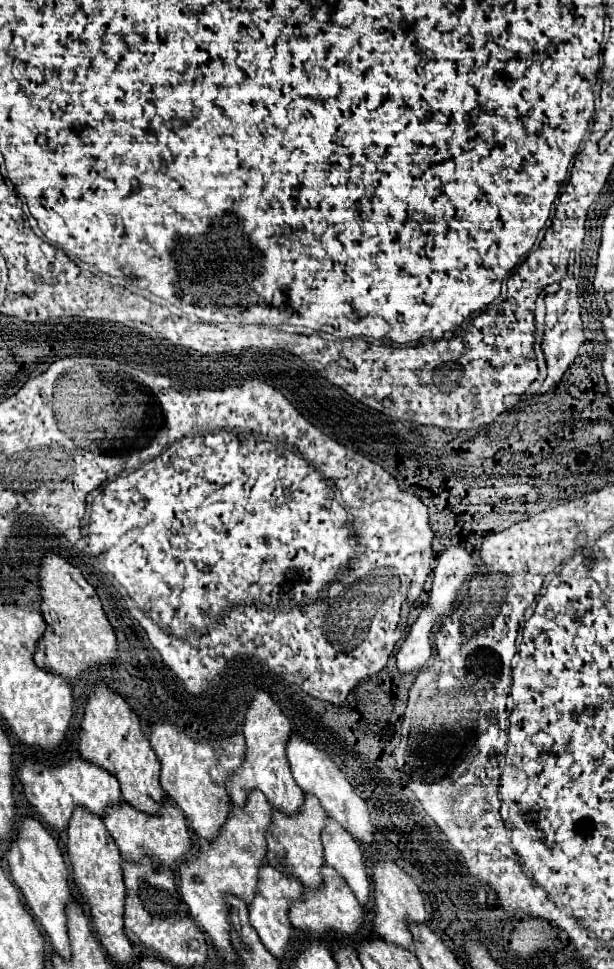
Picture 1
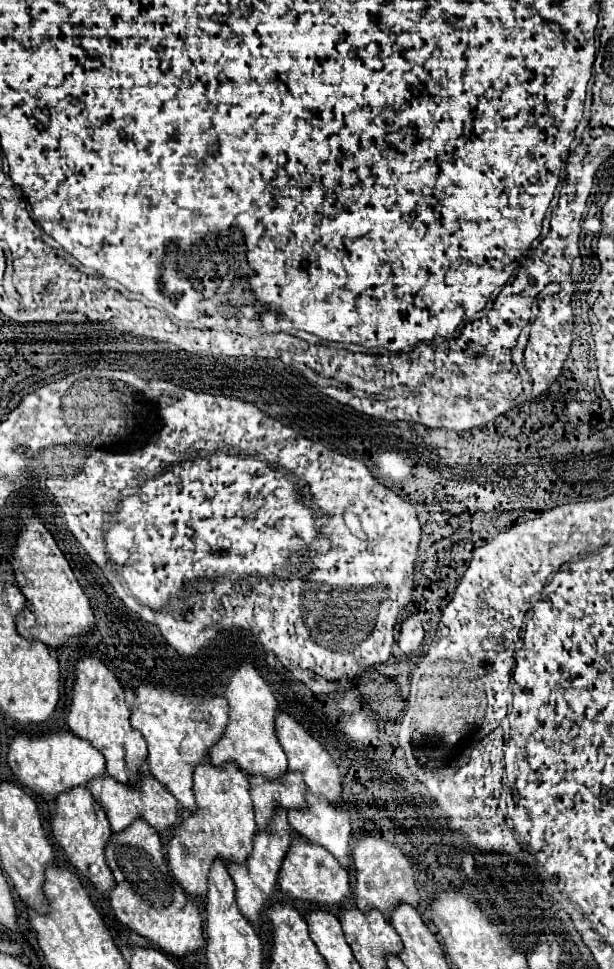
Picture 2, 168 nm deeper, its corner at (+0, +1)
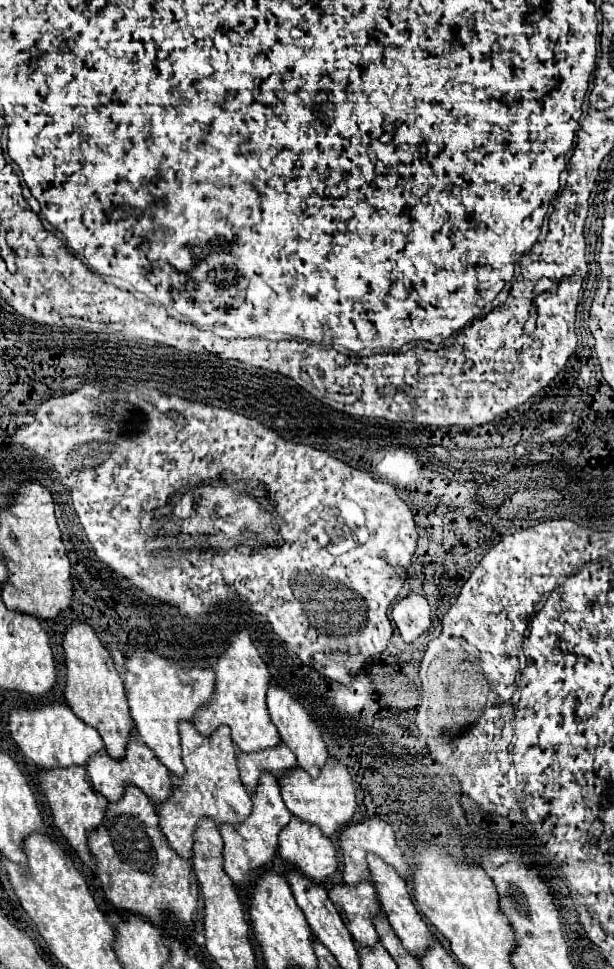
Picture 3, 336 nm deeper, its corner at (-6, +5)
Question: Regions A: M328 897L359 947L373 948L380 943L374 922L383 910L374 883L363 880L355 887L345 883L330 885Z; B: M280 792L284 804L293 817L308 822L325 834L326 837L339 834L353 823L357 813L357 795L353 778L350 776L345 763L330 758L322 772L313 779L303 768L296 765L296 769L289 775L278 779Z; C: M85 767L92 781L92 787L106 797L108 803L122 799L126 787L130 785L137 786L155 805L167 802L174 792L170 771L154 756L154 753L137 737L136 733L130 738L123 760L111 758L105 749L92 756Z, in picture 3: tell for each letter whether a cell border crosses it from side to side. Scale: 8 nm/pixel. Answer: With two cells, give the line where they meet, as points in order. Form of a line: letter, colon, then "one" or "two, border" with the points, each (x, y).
A: one
B: one
C: one

